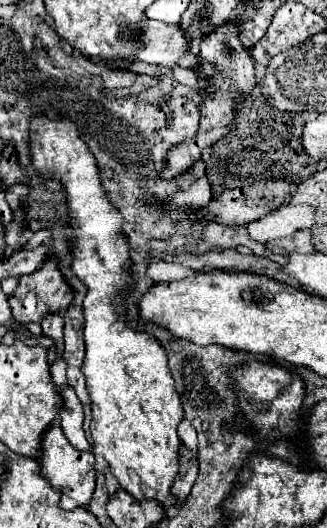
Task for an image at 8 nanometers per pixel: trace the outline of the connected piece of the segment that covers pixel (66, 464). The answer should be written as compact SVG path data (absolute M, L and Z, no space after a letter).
M50 424L48 430L42 434L40 442L40 456L36 458L40 464L40 474L50 480L50 484L60 490L60 508L74 510L78 506L86 506L90 502L90 496L94 494L96 486L96 470L94 470L94 454L92 452L80 452L76 450L68 438L64 436L62 428L58 424Z

